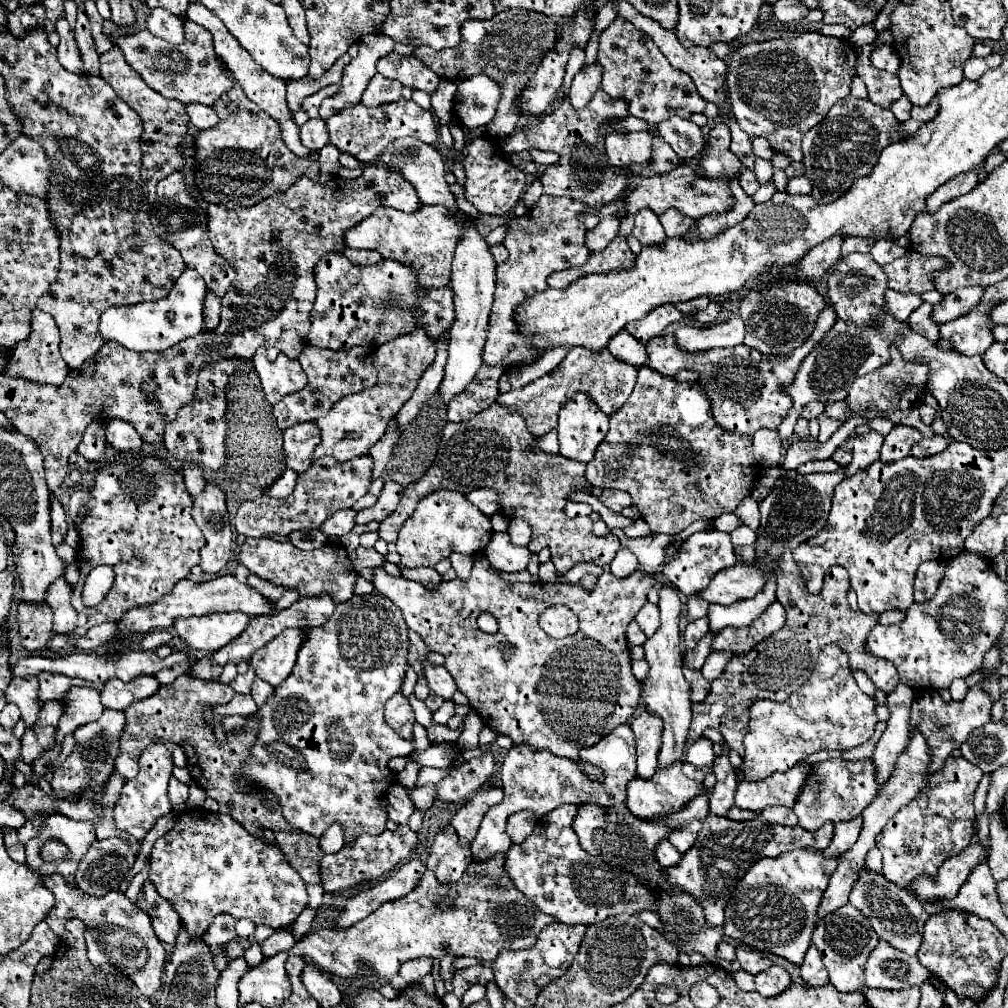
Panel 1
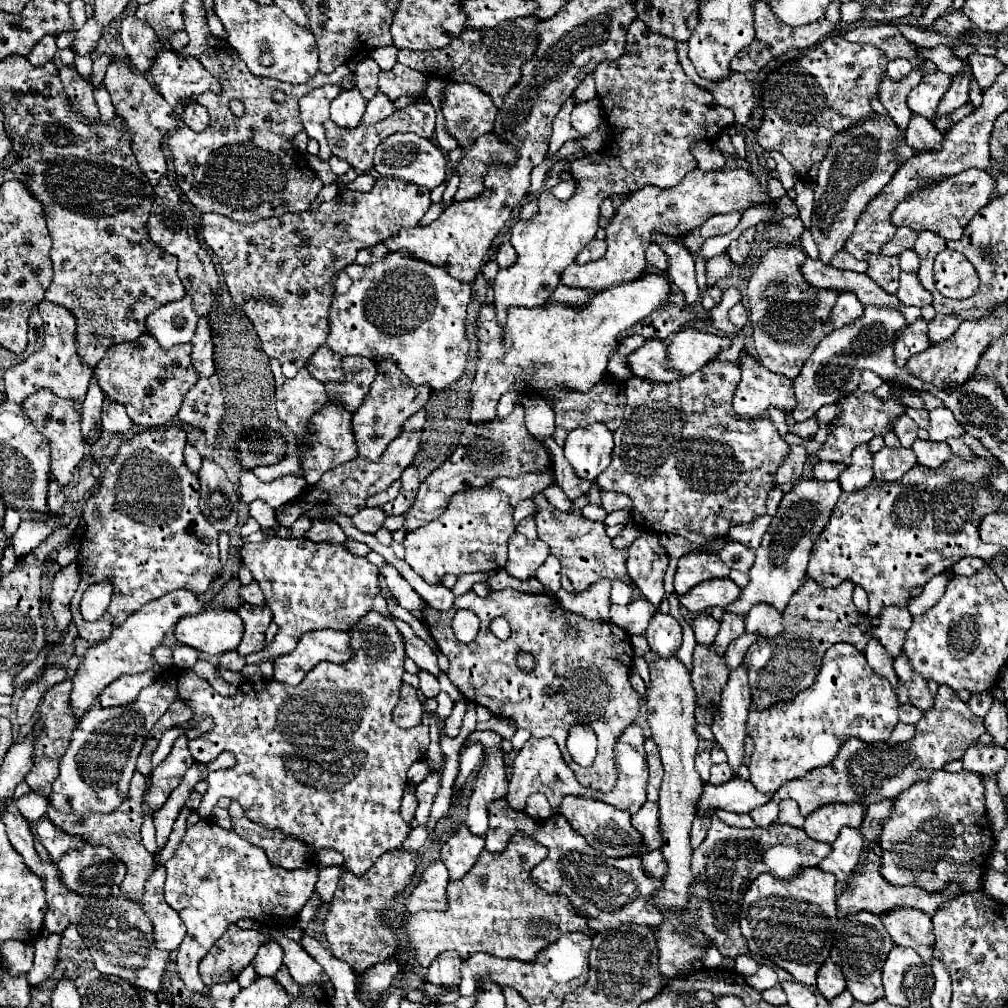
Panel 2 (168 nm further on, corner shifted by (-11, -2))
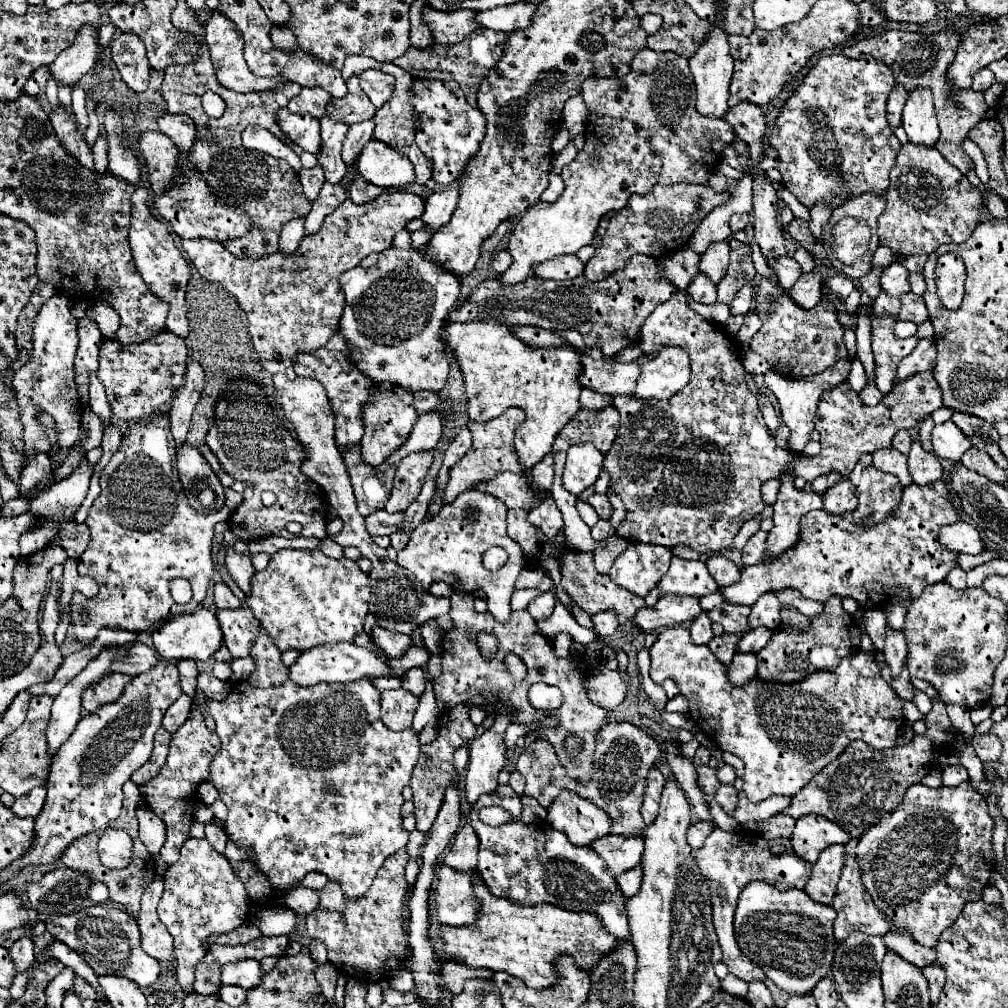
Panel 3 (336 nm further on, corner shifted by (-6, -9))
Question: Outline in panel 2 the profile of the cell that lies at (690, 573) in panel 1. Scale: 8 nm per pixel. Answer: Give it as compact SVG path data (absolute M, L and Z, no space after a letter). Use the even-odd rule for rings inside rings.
M684 554L678 560L678 570L674 576L674 590L678 594L688 592L688 588L694 588L696 584L712 578L726 578L730 568L716 556L716 554Z

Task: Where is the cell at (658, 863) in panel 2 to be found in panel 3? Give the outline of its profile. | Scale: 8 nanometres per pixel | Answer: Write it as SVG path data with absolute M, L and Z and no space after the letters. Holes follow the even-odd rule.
M633 867L631 871L617 877L617 885L621 887L625 897L633 897L639 891L641 881L643 881L643 869L641 867Z

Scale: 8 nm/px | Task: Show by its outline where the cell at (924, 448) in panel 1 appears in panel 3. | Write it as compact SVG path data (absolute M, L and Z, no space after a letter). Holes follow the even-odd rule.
M913 441L911 453L909 453L909 473L913 477L913 483L917 485L929 485L943 477L943 467L939 459L927 451L921 441Z

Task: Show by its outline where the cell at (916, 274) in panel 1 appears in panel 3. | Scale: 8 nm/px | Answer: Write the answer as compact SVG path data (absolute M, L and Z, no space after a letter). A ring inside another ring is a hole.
M907 293L907 295L901 295L899 299L901 299L899 319L907 319L907 321L913 321L917 325L927 321L927 307L925 307L925 301L921 295Z

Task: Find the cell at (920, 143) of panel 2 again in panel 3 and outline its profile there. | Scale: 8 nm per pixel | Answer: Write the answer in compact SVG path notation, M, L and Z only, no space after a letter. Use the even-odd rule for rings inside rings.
M903 143L897 155L897 163L891 169L891 185L887 189L887 207L879 217L879 243L893 249L897 255L921 255L931 253L943 243L965 243L977 223L981 221L981 211L985 207L985 193L971 185L967 175L957 167L947 163L935 147L919 147L915 143Z

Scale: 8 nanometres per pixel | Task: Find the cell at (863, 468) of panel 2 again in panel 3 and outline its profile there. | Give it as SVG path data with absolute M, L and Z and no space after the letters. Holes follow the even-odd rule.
M841 479L839 483L835 483L835 487L829 487L823 497L825 497L823 509L827 513L843 513L853 511L857 507L855 485L849 479Z

